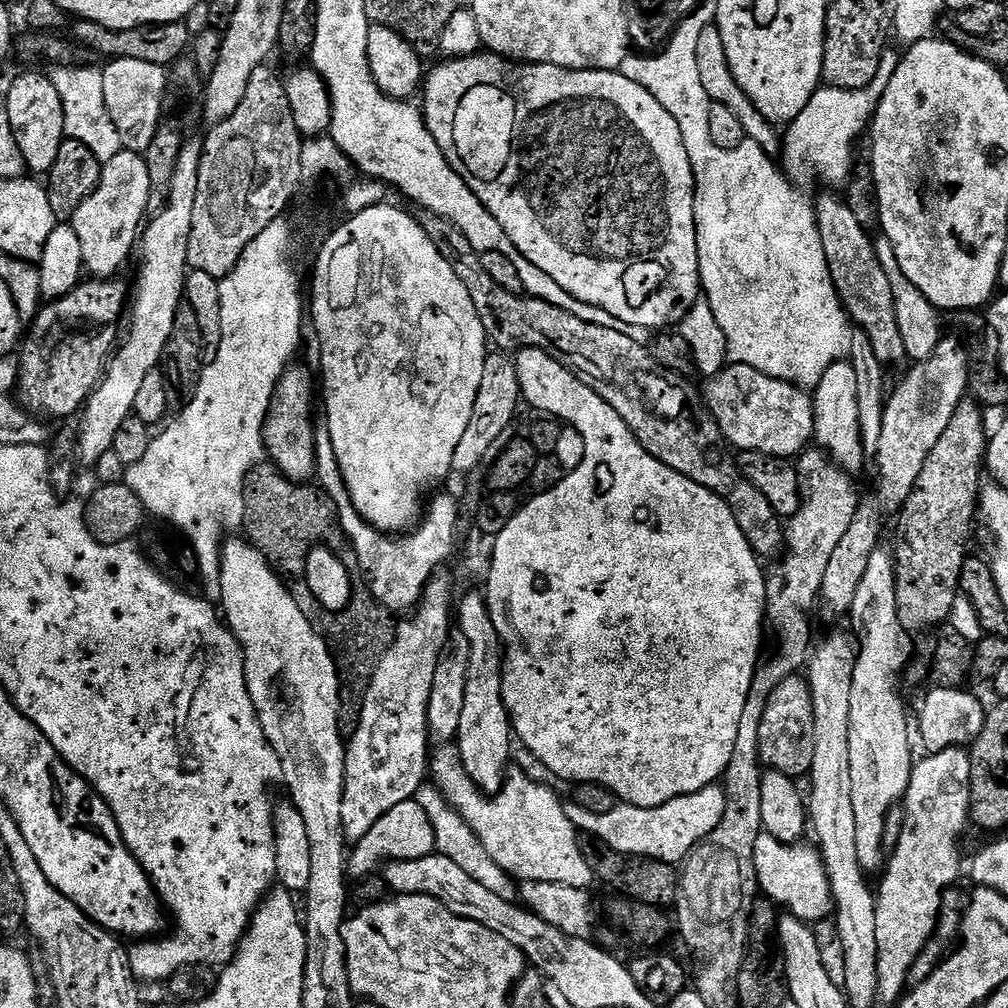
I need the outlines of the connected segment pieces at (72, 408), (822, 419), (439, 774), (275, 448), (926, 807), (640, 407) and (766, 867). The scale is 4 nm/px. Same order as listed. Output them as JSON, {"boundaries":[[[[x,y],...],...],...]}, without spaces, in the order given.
{"boundaries":[[[[120,278],[85,279],[64,296],[45,303],[32,329],[27,329],[18,355],[18,400],[29,412],[44,418],[72,416],[88,403],[113,355],[116,327],[121,327],[130,300],[129,285],[116,279]]],[[[847,359],[832,364],[826,374],[822,374],[822,382],[814,390],[812,396],[814,410],[814,430],[812,431],[815,443],[836,465],[849,474],[866,463],[864,443],[858,422],[858,378],[854,375],[851,363]]],[[[452,746],[435,749],[430,760],[430,776],[440,789],[448,805],[474,830],[486,854],[498,862],[509,876],[523,882],[558,882],[562,886],[591,889],[594,877],[580,849],[578,830],[570,822],[564,809],[565,801],[559,800],[550,789],[524,772],[507,773],[503,788],[489,798],[481,792],[460,761],[460,754]]],[[[289,366],[276,384],[272,405],[264,420],[266,456],[287,480],[308,482],[316,471],[316,429],[312,424],[312,376],[304,368]]],[[[963,747],[947,748],[917,759],[912,765],[908,793],[902,804],[908,807],[902,812],[900,835],[895,837],[896,849],[891,852],[883,869],[880,892],[875,893],[878,914],[878,997],[895,1005],[905,995],[904,983],[909,983],[914,962],[936,935],[936,923],[940,921],[940,907],[944,905],[944,893],[953,887],[960,876],[960,844],[956,839],[970,824],[970,770],[972,757]]],[[[425,211],[423,215],[419,217],[421,226],[426,230],[430,242],[438,246],[438,254],[442,254],[446,262],[450,262],[450,270],[454,270],[462,286],[466,286],[466,291],[470,293],[470,302],[474,302],[474,310],[478,310],[478,318],[482,318],[484,333],[497,349],[537,348],[550,358],[554,358],[554,362],[566,366],[566,370],[570,370],[581,382],[590,386],[594,394],[598,394],[610,407],[618,410],[622,422],[626,422],[634,438],[638,438],[640,445],[654,458],[658,458],[658,462],[670,466],[670,470],[678,470],[678,474],[698,482],[698,486],[710,490],[715,496],[725,500],[730,506],[730,514],[734,514],[746,542],[750,542],[752,551],[757,556],[765,561],[772,559],[775,561],[781,555],[786,544],[786,528],[782,523],[782,517],[776,513],[774,506],[770,506],[770,502],[766,502],[762,492],[740,473],[740,466],[733,449],[725,440],[715,418],[708,411],[698,388],[691,384],[691,379],[658,366],[658,362],[654,362],[651,351],[645,345],[628,338],[626,334],[607,329],[606,326],[588,324],[582,318],[550,302],[542,301],[537,296],[511,292],[498,286],[494,278],[486,274],[480,261],[480,253],[472,249],[470,242],[466,242],[466,234],[462,234],[458,226],[454,226],[446,217],[436,216],[429,211]]],[[[761,831],[758,842],[754,842],[756,883],[759,891],[781,909],[802,921],[819,922],[833,915],[832,887],[819,851],[815,847],[807,848],[805,844],[783,844],[770,833]]]]}

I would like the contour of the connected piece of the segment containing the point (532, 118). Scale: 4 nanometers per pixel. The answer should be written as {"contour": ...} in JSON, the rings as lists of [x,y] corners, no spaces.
{"contour":[[[495,54],[458,56],[445,59],[444,62],[445,64],[438,65],[433,72],[431,69],[422,84],[422,96],[424,92],[424,104],[422,103],[424,124],[430,130],[434,142],[438,144],[442,150],[442,154],[450,162],[453,170],[464,179],[466,186],[470,186],[470,190],[474,190],[478,202],[482,202],[482,206],[486,206],[486,210],[490,210],[490,214],[494,214],[494,218],[498,218],[498,226],[502,226],[502,230],[506,230],[506,238],[510,238],[510,242],[514,242],[516,249],[519,250],[529,262],[534,266],[538,266],[538,268],[542,270],[543,273],[548,274],[550,278],[554,278],[554,282],[558,282],[558,286],[562,286],[562,290],[566,290],[574,298],[578,298],[590,306],[598,306],[602,310],[606,310],[607,314],[620,319],[622,322],[629,323],[632,326],[642,326],[651,330],[664,330],[669,326],[679,325],[680,319],[695,306],[696,301],[701,299],[702,296],[700,267],[698,266],[698,244],[696,242],[696,223],[694,222],[696,179],[692,173],[690,158],[686,154],[686,146],[682,142],[682,132],[678,130],[678,122],[674,122],[674,118],[668,113],[666,106],[662,106],[662,102],[658,102],[658,98],[654,98],[654,94],[650,94],[650,90],[638,86],[638,82],[630,82],[630,78],[623,76],[619,70],[609,70],[607,68],[563,68],[558,64],[513,62]]]}

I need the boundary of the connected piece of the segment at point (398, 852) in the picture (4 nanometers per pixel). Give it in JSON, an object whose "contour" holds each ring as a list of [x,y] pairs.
{"contour":[[[413,798],[406,802],[398,802],[394,810],[386,810],[374,826],[370,826],[361,840],[355,841],[353,850],[346,860],[346,872],[349,877],[368,876],[381,862],[389,860],[413,860],[424,858],[436,852],[436,839],[434,838],[434,826],[430,826],[430,818],[426,810],[420,805],[419,799]]]}

